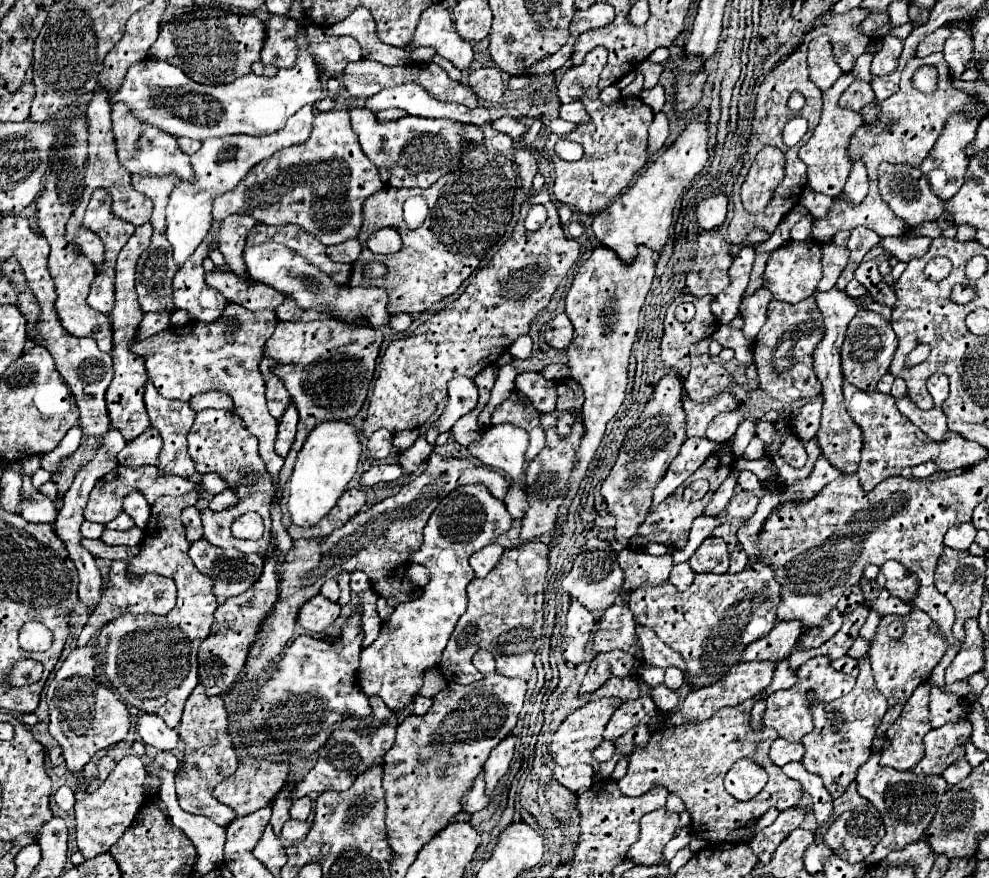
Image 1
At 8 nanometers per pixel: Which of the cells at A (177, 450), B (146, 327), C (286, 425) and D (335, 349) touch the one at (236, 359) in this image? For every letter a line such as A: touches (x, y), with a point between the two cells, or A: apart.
A: touches (163, 396)
B: touches (156, 333)
C: touches (275, 442)
D: touches (278, 476)

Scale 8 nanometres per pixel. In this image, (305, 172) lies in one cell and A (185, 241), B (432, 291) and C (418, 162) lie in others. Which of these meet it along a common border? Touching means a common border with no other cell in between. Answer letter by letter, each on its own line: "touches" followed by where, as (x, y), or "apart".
A: touches (262, 161)
B: touches (363, 208)
C: touches (363, 150)

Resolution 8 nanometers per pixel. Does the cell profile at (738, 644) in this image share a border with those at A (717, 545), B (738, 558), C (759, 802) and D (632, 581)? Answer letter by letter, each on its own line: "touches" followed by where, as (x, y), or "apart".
A: touches (712, 572)
B: touches (739, 571)
C: touches (758, 639)
D: touches (649, 583)

